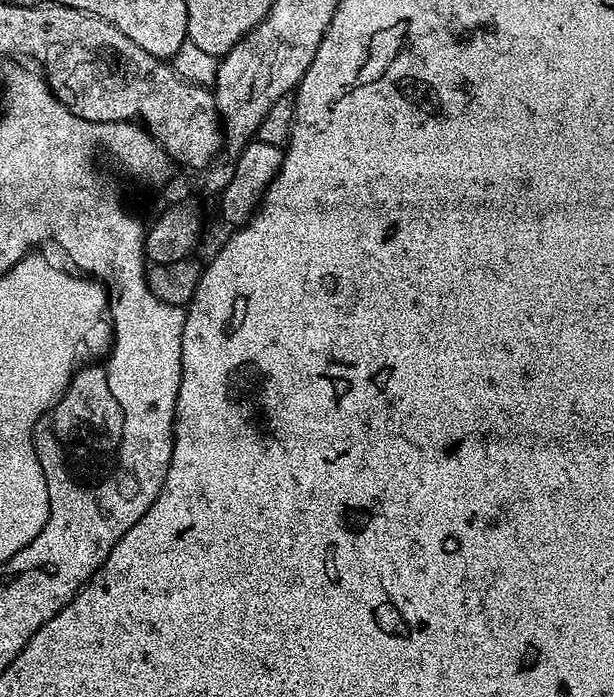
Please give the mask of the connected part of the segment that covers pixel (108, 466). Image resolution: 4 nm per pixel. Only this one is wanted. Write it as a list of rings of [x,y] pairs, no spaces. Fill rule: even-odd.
[[[51,407],[38,427],[48,432],[48,440],[56,444],[56,452],[60,452],[60,468],[64,468],[64,476],[68,476],[80,492],[96,492],[96,488],[106,486],[112,469],[120,467],[118,458],[124,450],[120,424],[56,424],[56,412]]]

